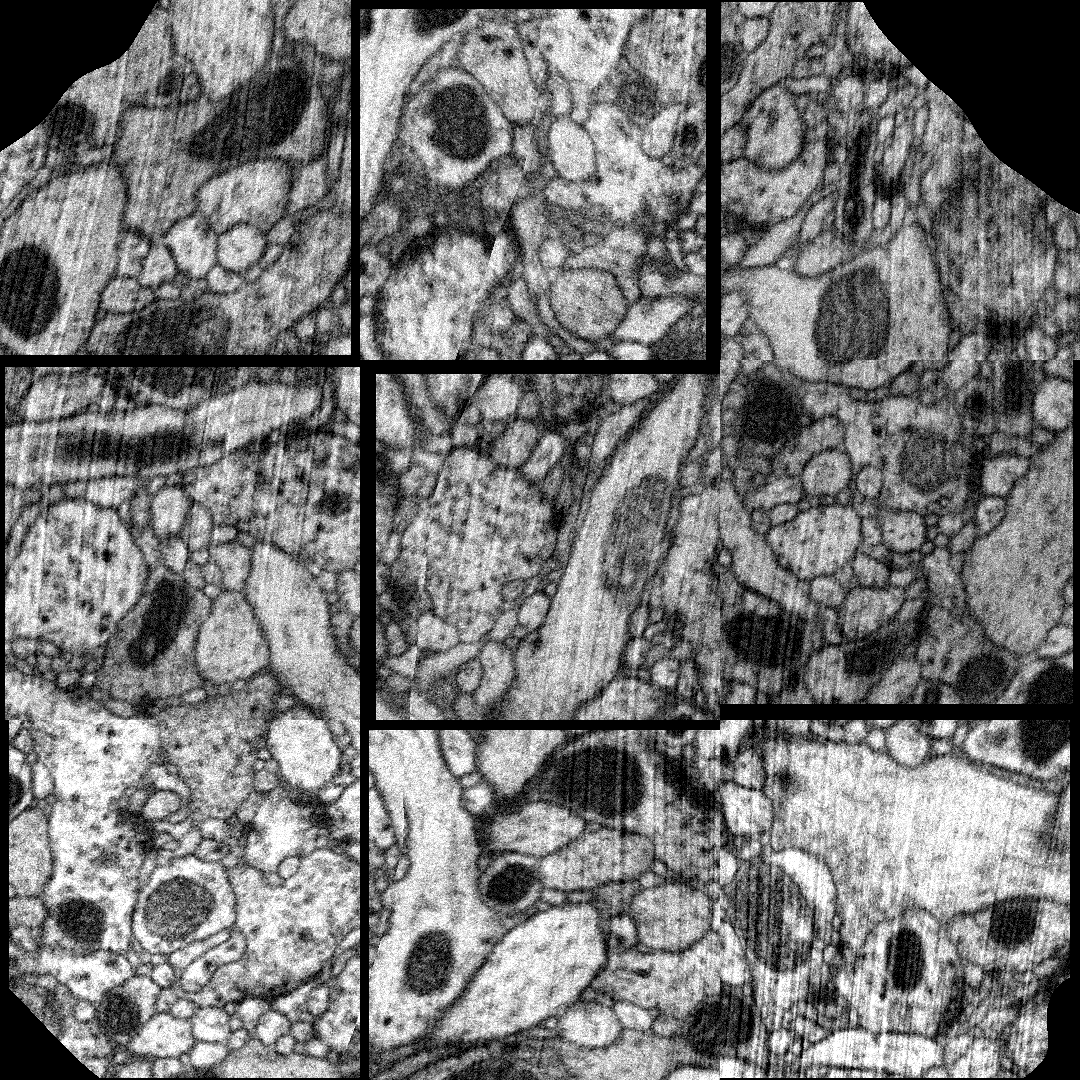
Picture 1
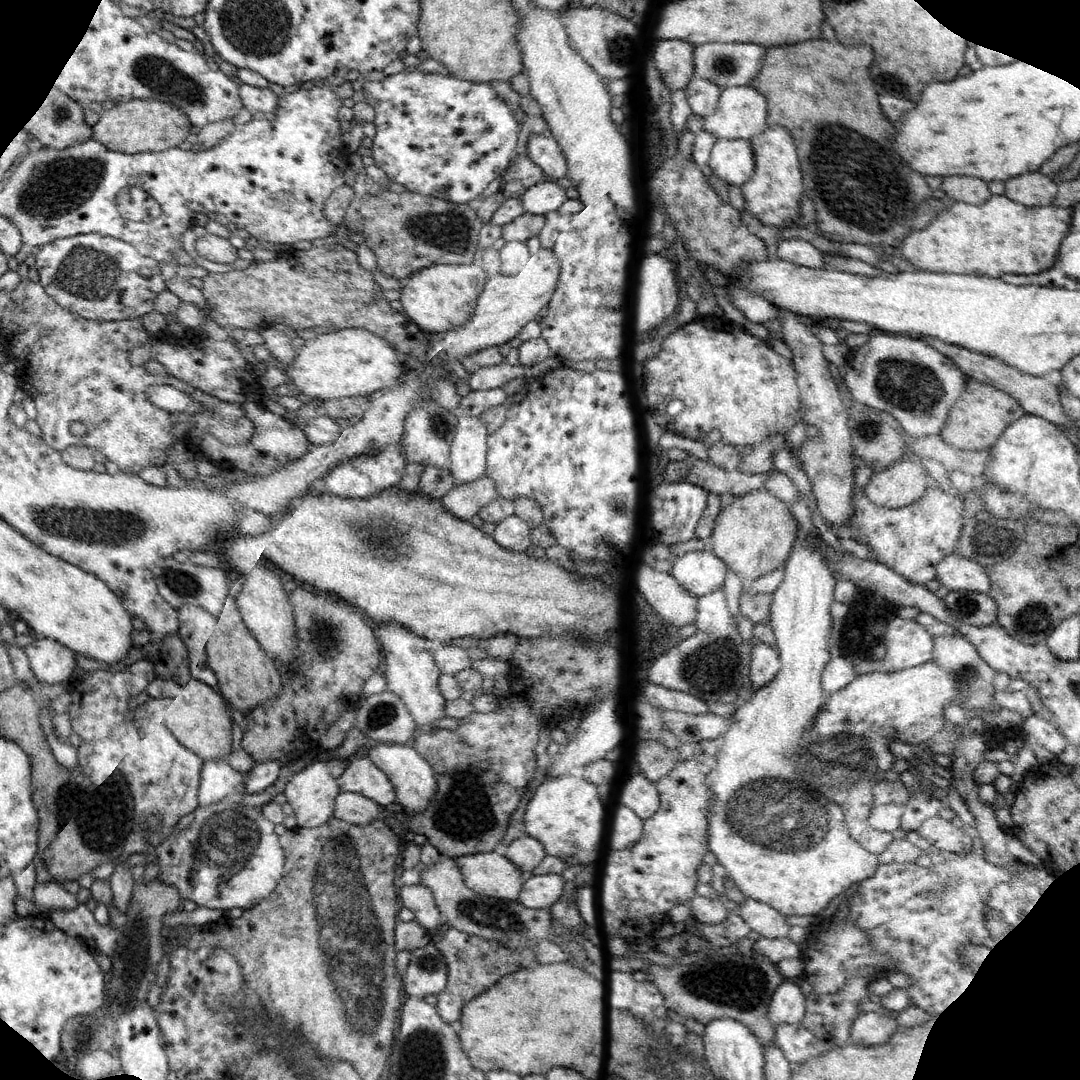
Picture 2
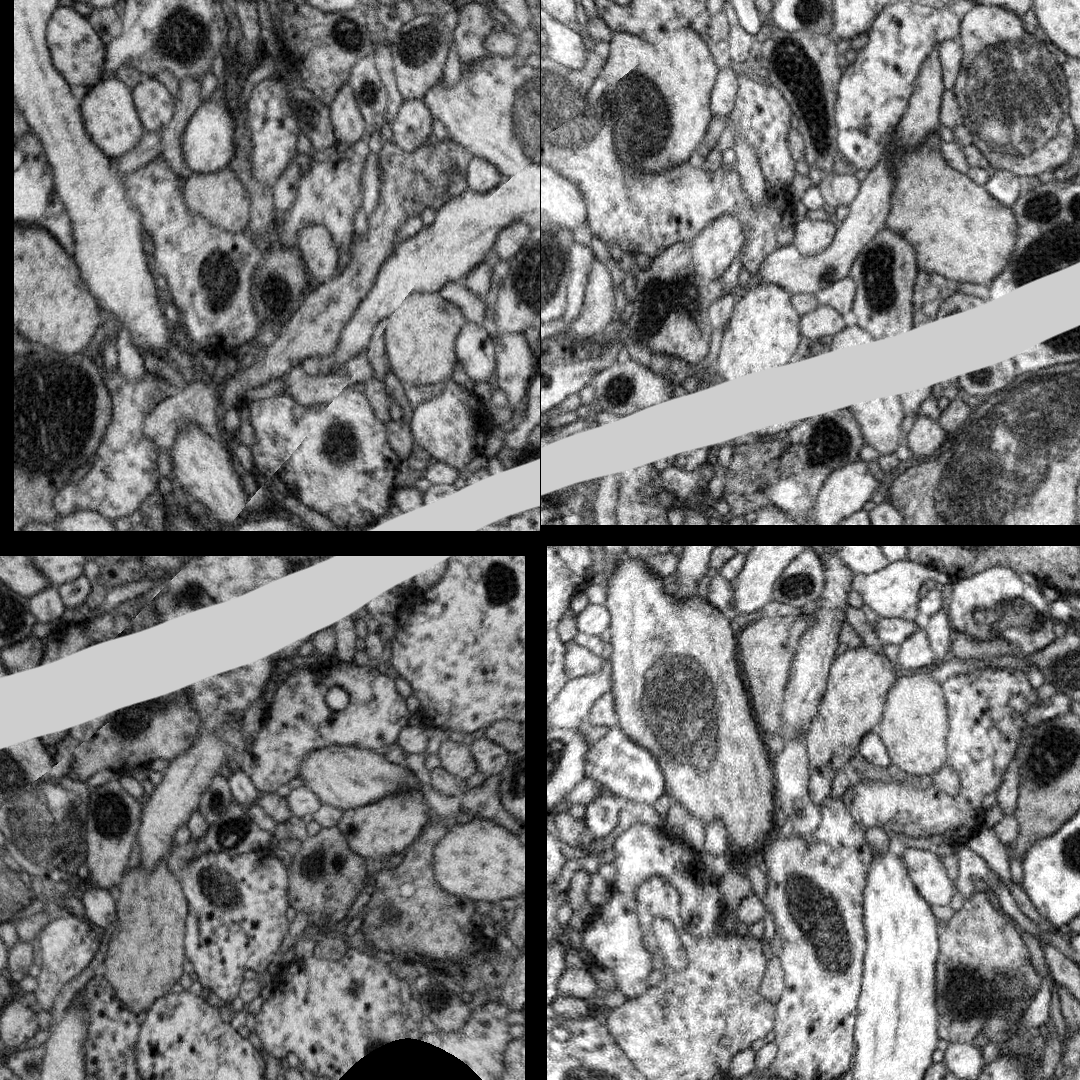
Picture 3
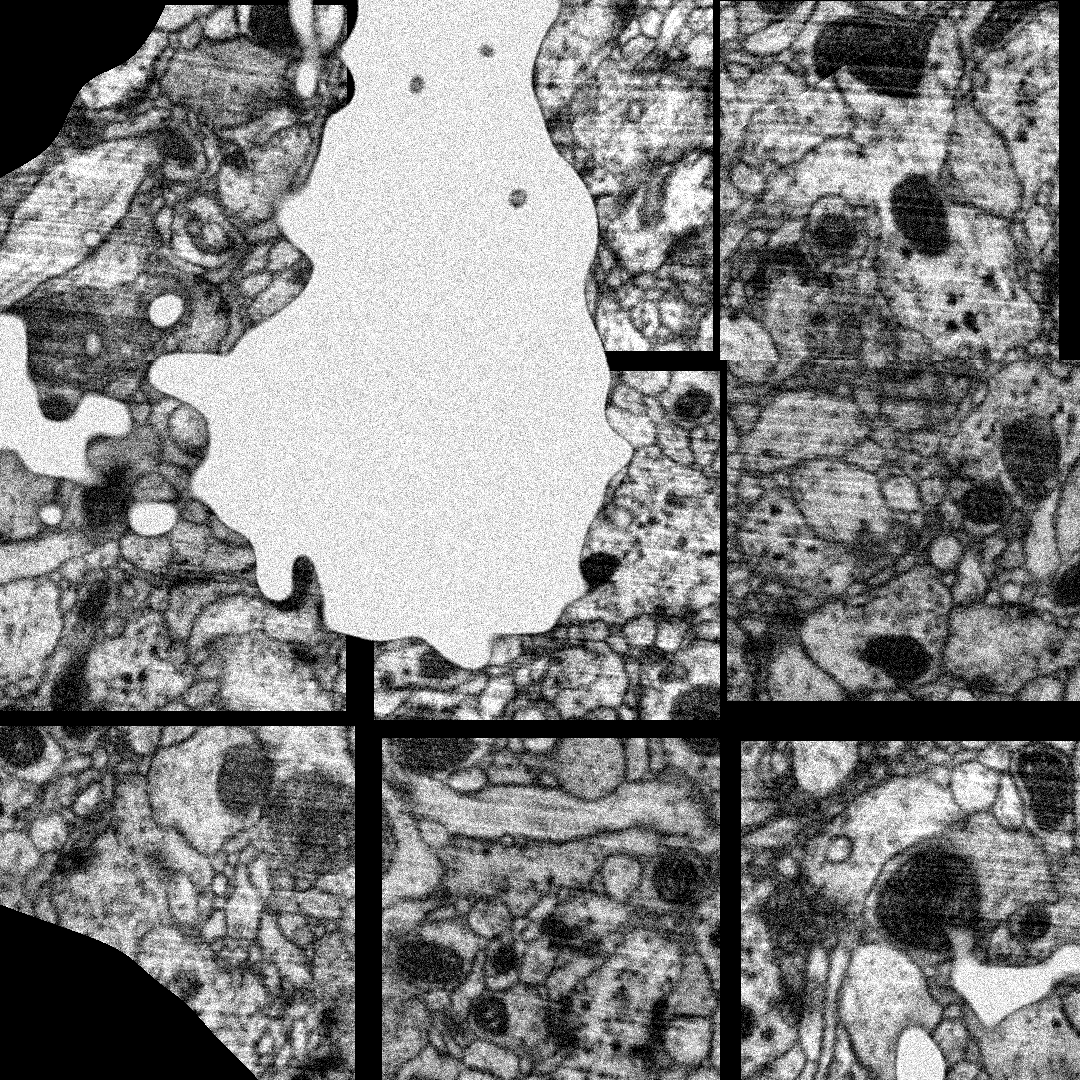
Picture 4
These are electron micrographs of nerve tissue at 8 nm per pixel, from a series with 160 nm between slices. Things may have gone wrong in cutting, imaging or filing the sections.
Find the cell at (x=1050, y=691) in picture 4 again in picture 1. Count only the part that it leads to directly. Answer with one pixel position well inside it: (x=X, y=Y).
(x=122, y=296)

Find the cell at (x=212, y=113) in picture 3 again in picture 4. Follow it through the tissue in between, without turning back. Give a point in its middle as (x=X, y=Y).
(x=687, y=1039)

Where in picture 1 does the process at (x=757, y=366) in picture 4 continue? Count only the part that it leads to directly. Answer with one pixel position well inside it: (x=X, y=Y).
(x=299, y=740)

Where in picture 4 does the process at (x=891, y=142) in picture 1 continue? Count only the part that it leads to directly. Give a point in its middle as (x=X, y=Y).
(x=242, y=907)

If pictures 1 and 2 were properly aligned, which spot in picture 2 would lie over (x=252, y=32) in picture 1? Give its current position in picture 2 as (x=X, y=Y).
(x=934, y=162)

